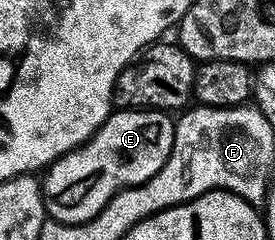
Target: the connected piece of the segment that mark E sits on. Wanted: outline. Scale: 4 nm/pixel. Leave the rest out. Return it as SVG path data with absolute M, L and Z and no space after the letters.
M152 108L110 112L101 129L87 143L65 156L60 156L54 164L44 169L43 192L46 213L61 224L86 224L88 220L101 213L103 206L107 206L109 199L119 190L118 186L132 186L147 182L165 165L171 154L174 123L172 115Z

